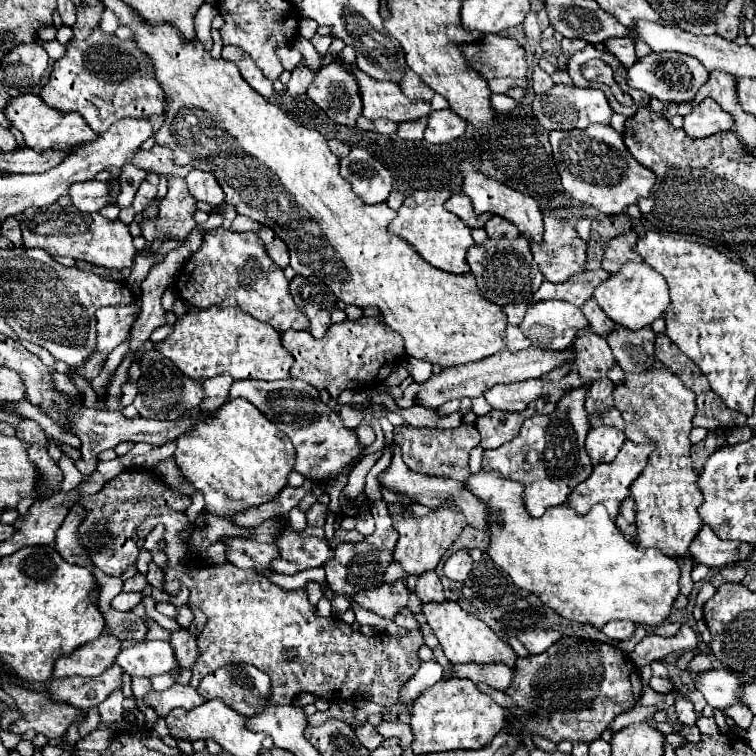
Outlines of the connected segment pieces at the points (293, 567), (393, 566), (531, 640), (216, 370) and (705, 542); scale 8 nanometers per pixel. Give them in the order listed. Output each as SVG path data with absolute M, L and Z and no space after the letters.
M279 513L277 519L281 521L281 531L275 537L279 557L271 561L271 569L283 575L295 575L309 567L321 567L327 559L333 557L333 549L327 545L327 541L317 537L303 537L303 531L295 531L287 513Z
M392 561L386 569L386 572L384 574L384 580L389 583L393 583L394 581L402 579L403 577L404 570L401 564Z
M535 629L535 631L525 631L525 633L519 633L517 639L533 653L543 653L549 649L551 643L559 641L561 633L559 631L543 631L543 629Z
M227 297L221 305L177 317L169 337L159 341L155 349L171 359L187 377L201 381L221 373L229 373L233 379L289 379L293 365L291 353L281 345L281 335L271 325L255 321L255 317L239 309L235 297Z
M707 525L701 527L701 531L695 535L695 541L691 541L689 545L691 559L709 567L725 567L733 561L747 559L751 549L753 547L749 543L719 539Z

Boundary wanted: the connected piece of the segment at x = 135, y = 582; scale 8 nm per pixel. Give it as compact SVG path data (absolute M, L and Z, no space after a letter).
M138 572L134 577L124 581L122 592L142 592L147 584L146 575Z

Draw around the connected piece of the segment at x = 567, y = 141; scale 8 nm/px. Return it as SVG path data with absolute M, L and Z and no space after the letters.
M591 125L583 131L551 131L549 143L557 173L561 175L563 191L587 205L593 205L603 215L625 211L639 197L649 197L655 175L639 165L623 143L623 135L609 125Z

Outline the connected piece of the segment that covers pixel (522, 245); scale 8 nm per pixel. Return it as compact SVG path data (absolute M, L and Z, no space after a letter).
M489 237L483 245L473 245L467 251L467 265L475 279L479 281L479 291L483 293L483 297L487 297L487 301L495 305L529 301L543 283L543 273L539 273L539 267L535 265L535 259L529 251L529 241L525 237L517 239Z

